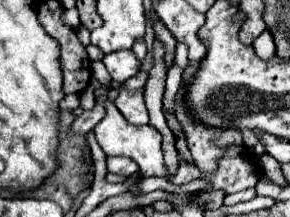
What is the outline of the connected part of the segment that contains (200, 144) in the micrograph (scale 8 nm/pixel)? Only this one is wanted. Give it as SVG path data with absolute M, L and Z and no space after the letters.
M182 90L176 96L176 118L182 124L182 130L188 140L188 148L192 152L194 164L204 172L214 172L218 168L218 160L230 148L242 142L240 132L226 130L218 132L218 128L202 128L194 124L194 120L186 120L186 108L182 108Z

